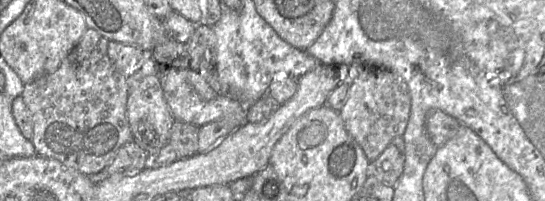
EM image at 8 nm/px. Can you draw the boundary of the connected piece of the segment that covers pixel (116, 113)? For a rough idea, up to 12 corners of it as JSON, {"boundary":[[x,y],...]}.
{"boundary":[[87,28],[24,84],[36,154],[88,176],[134,140],[130,78]]}

